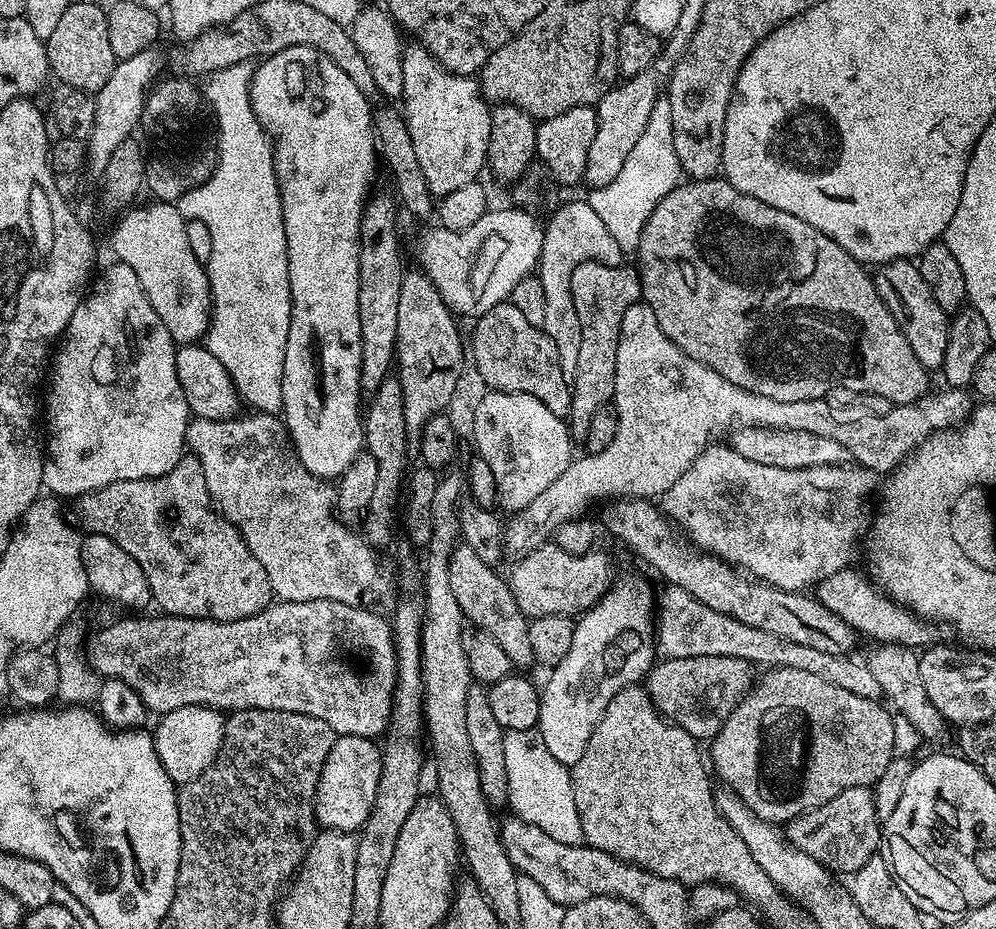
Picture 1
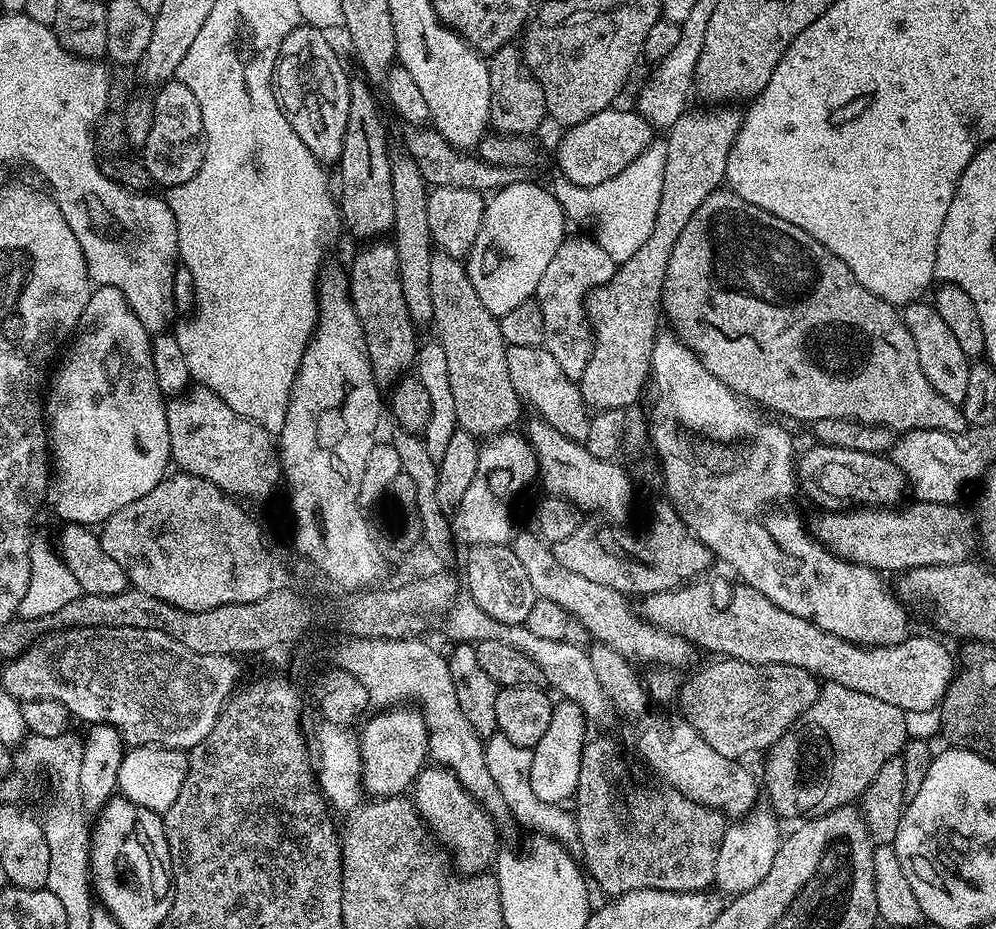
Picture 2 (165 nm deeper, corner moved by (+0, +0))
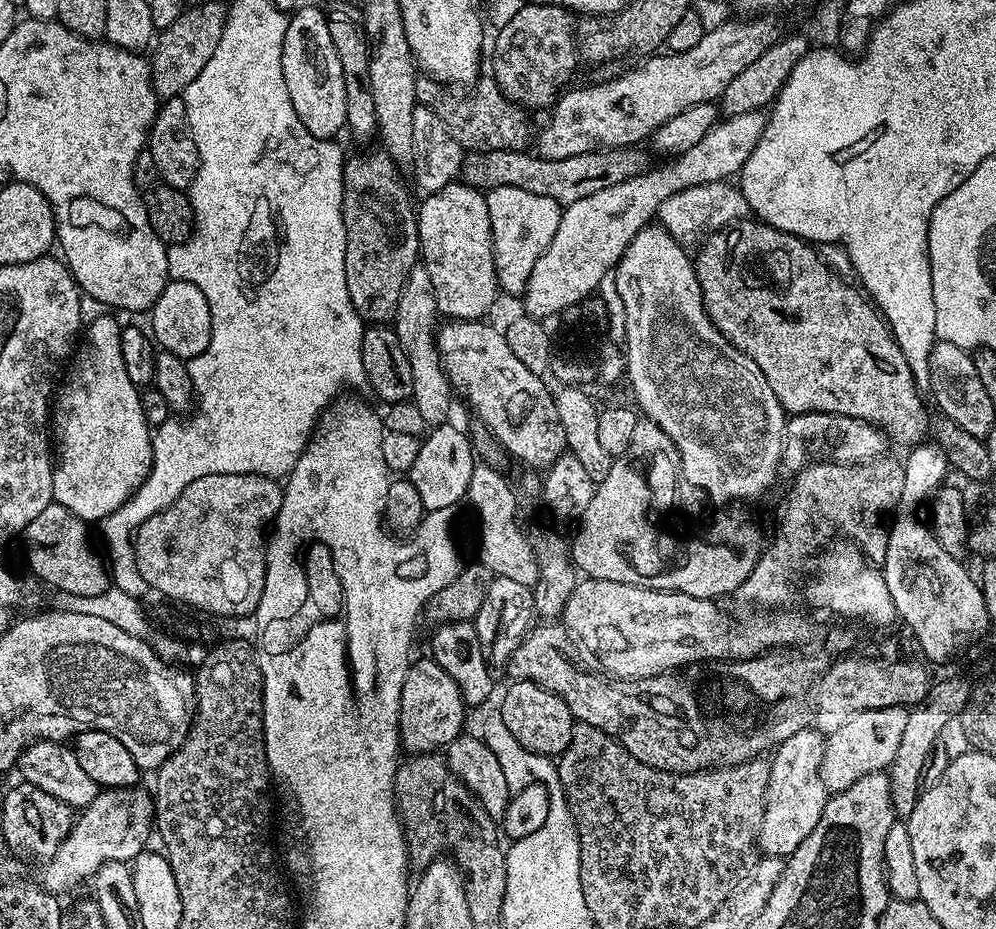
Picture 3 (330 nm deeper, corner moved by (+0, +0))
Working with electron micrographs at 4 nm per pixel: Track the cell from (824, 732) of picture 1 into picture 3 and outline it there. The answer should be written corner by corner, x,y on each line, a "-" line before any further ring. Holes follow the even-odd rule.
904,706
862,710
851,716
846,726
838,726
838,730
827,733
820,776
824,779
829,793
846,790
858,778
866,778
866,774
885,771
902,742
907,717
908,708

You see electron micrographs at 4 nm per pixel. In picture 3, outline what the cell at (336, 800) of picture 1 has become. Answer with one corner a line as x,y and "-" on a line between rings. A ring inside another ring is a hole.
425,658
411,665
402,682
400,699
400,738
405,753
435,752
454,742
465,731
466,705
458,690
458,682
438,666
438,662

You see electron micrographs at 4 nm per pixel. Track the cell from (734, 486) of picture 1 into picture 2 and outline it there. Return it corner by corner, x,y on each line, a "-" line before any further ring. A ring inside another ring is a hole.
925,500
911,502
905,508
901,506
857,506
839,512
825,511
820,514
814,527
815,539
835,556
841,556
855,564
867,568
875,568
881,574
896,572
907,573
910,568
926,566
946,566
947,564
963,564
975,548
978,548
978,520
971,511
955,504
931,504

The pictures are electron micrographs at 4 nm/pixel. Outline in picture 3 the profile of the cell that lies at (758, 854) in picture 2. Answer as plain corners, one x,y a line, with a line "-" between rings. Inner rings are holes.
809,726
798,730
786,742
776,745
770,756
770,782
766,790
766,806
762,814
762,826
760,833
756,835
759,851
765,856
778,856
787,858
805,840
806,834
818,826
818,818
822,818
822,810
826,806
830,795
828,788
824,785
824,779
820,776
820,763
824,760
825,733

